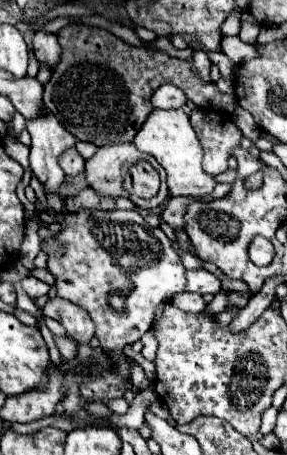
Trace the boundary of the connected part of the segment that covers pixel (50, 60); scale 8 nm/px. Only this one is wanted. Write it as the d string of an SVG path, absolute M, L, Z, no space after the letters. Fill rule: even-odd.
M37 31L33 37L33 53L39 63L47 65L53 71L61 59L61 45L53 33Z

